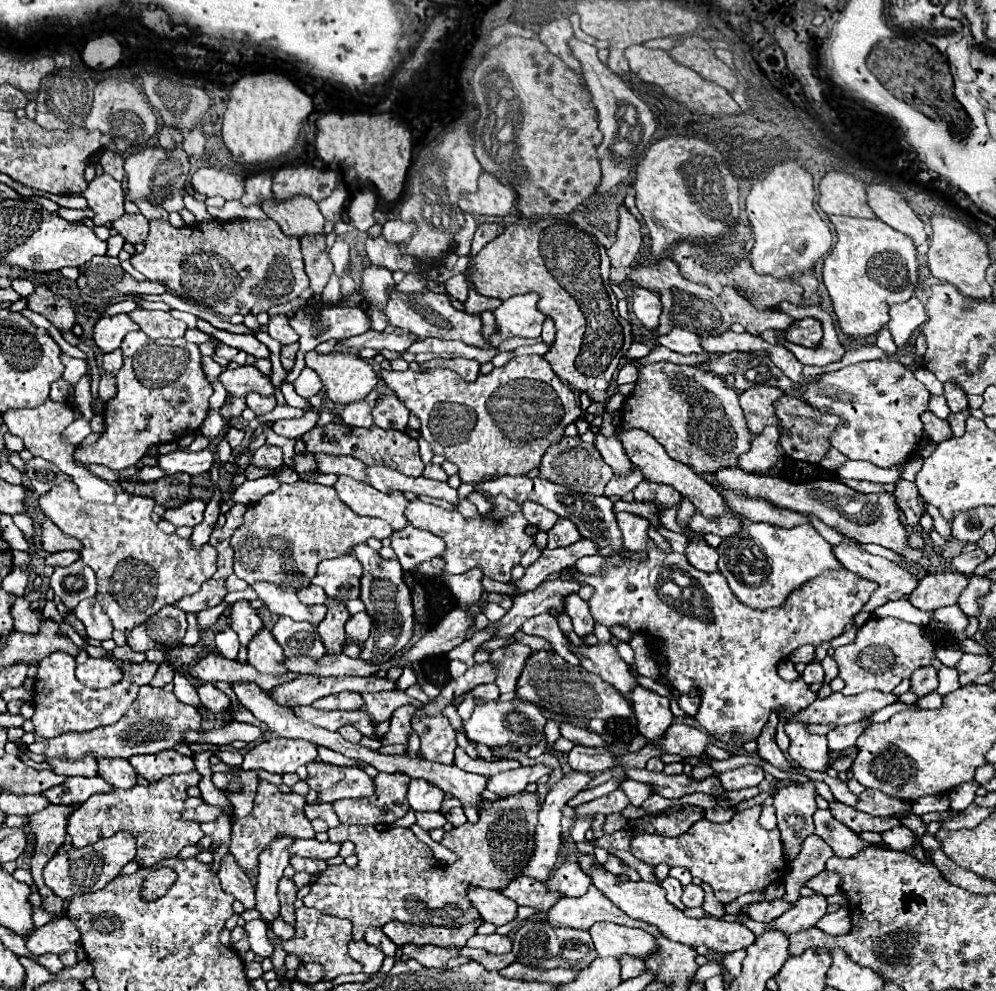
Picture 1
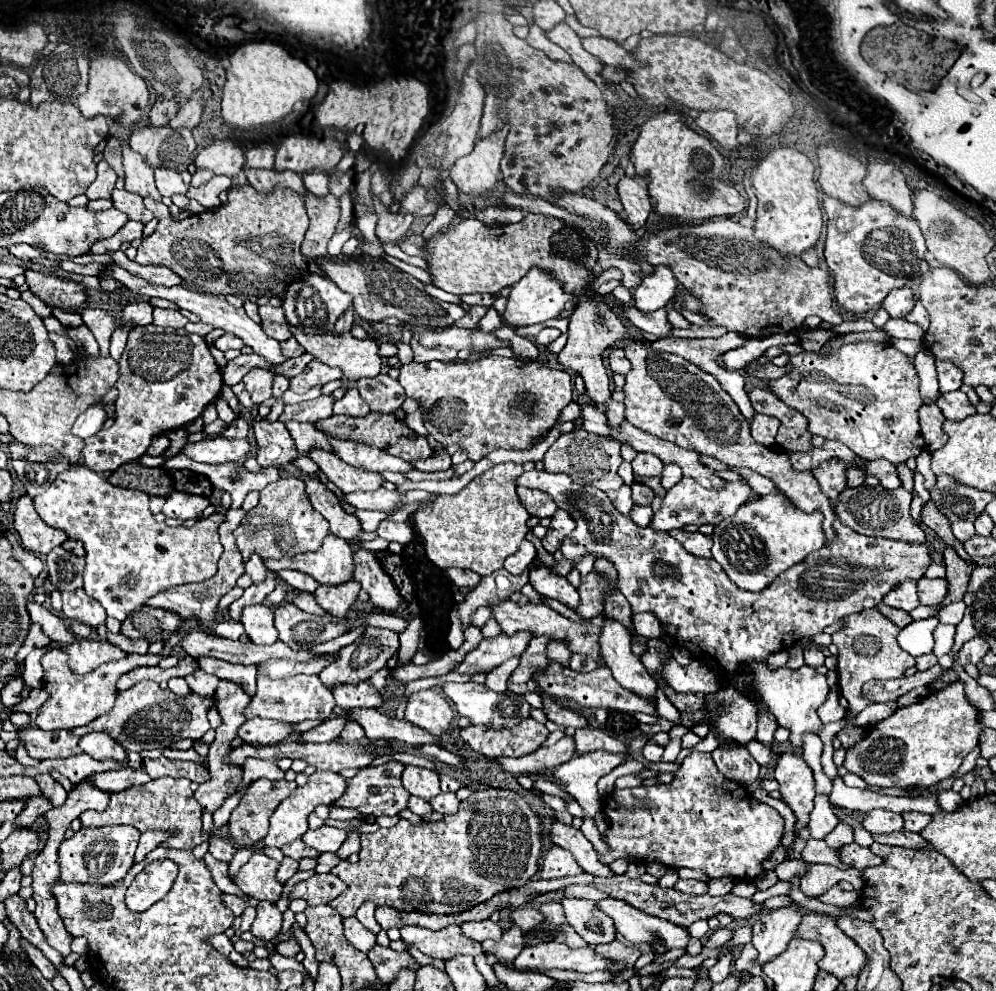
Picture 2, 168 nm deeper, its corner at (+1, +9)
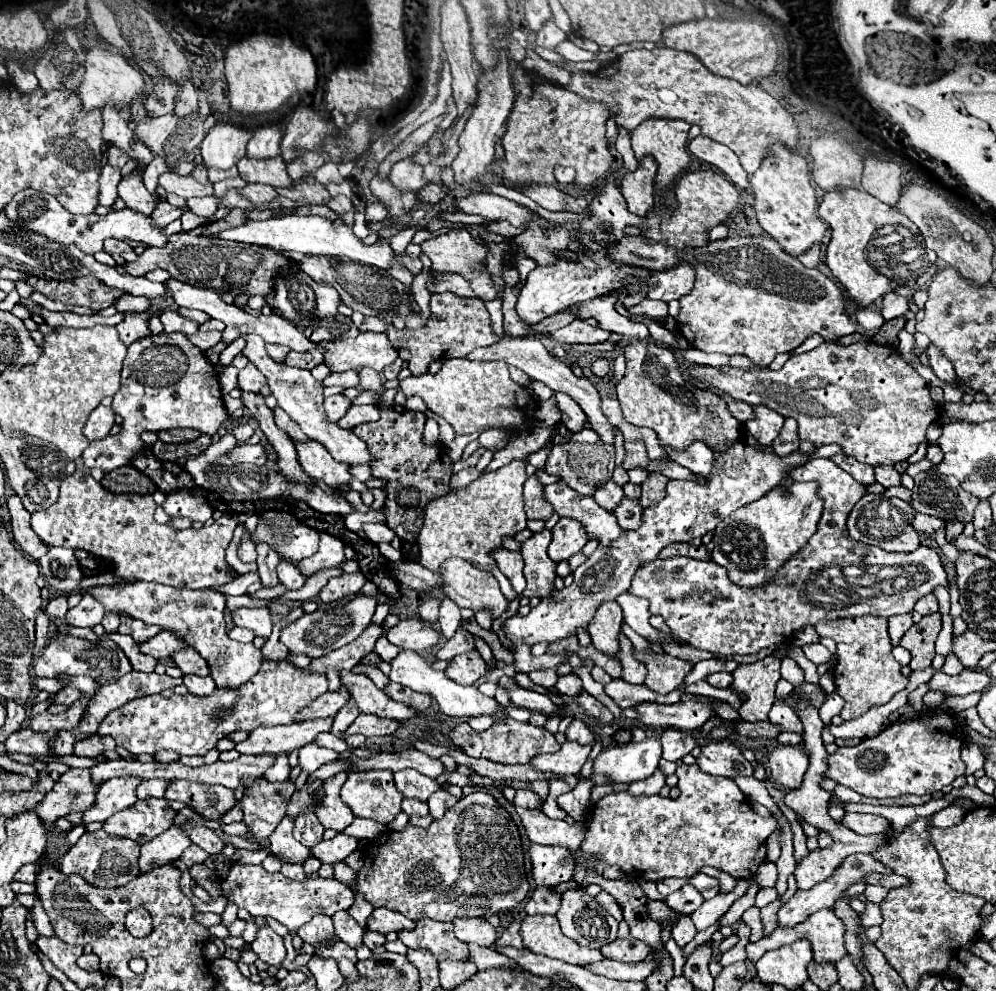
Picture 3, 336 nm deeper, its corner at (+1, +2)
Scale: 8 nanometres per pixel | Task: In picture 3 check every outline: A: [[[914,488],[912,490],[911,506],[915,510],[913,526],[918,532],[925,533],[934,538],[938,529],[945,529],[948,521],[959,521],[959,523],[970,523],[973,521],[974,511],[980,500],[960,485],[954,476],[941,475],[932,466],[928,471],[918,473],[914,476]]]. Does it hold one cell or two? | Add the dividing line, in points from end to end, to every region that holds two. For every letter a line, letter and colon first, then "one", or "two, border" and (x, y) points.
A: two, border (915, 512), (931, 514), (947, 521)

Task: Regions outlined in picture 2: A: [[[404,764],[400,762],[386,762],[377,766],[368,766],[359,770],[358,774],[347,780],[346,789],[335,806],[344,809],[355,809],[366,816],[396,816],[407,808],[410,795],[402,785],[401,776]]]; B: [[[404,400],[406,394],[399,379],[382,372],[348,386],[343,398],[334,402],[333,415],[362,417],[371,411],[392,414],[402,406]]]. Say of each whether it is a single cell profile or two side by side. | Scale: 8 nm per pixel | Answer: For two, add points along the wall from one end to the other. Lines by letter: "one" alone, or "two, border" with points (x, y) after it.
A: one
B: two, border (354, 385), (362, 398), (371, 410)

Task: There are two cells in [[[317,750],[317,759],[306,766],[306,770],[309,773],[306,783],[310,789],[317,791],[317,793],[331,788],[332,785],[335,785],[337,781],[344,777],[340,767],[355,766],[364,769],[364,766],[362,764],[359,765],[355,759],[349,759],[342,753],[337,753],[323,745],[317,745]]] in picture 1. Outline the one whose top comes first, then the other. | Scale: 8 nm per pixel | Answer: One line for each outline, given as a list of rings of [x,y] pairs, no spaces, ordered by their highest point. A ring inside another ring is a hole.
[[[317,745],[317,759],[316,761],[323,761],[323,763],[330,763],[333,765],[337,765],[337,767],[361,767],[361,769],[364,769],[364,766],[356,762],[355,759],[349,759],[349,757],[345,757],[342,753],[337,753],[333,751],[332,749],[330,750],[329,748],[324,747],[323,745],[319,746]]]
[[[311,761],[306,767],[309,773],[306,783],[310,789],[317,791],[317,793],[331,788],[332,785],[335,785],[337,781],[344,777],[343,771],[339,766],[323,763],[323,761]]]

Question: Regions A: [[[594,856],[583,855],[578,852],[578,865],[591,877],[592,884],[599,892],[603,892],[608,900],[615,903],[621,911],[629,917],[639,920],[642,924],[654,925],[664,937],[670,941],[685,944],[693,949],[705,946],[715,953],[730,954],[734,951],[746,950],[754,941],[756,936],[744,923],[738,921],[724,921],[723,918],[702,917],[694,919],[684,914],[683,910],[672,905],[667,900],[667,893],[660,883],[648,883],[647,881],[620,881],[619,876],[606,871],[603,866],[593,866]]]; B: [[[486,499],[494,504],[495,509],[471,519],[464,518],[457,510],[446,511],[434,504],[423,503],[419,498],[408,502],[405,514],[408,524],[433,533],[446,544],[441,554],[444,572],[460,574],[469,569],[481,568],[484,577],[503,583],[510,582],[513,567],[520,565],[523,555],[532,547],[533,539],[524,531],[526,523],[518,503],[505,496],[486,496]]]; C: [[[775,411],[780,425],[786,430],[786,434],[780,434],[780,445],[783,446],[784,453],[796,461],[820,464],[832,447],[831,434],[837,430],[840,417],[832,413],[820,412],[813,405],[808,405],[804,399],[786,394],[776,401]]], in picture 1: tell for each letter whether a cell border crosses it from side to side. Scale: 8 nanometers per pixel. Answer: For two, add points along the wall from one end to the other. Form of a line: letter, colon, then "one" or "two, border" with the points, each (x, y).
A: one
B: one
C: one

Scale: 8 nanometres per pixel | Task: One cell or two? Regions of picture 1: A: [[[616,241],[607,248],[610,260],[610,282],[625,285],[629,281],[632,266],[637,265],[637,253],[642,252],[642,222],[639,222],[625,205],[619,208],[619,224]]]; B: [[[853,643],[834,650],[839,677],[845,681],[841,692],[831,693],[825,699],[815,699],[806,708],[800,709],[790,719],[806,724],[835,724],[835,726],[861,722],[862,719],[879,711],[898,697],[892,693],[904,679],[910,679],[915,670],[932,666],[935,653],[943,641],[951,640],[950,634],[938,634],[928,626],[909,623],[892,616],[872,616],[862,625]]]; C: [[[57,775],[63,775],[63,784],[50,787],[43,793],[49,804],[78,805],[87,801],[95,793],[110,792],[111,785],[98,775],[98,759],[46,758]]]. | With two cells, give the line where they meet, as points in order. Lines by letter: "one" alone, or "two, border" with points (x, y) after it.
A: one
B: two, border (839, 692), (850, 695), (867, 689), (878, 689), (891, 693)
C: two, border (97, 774), (90, 777), (72, 775), (65, 778)

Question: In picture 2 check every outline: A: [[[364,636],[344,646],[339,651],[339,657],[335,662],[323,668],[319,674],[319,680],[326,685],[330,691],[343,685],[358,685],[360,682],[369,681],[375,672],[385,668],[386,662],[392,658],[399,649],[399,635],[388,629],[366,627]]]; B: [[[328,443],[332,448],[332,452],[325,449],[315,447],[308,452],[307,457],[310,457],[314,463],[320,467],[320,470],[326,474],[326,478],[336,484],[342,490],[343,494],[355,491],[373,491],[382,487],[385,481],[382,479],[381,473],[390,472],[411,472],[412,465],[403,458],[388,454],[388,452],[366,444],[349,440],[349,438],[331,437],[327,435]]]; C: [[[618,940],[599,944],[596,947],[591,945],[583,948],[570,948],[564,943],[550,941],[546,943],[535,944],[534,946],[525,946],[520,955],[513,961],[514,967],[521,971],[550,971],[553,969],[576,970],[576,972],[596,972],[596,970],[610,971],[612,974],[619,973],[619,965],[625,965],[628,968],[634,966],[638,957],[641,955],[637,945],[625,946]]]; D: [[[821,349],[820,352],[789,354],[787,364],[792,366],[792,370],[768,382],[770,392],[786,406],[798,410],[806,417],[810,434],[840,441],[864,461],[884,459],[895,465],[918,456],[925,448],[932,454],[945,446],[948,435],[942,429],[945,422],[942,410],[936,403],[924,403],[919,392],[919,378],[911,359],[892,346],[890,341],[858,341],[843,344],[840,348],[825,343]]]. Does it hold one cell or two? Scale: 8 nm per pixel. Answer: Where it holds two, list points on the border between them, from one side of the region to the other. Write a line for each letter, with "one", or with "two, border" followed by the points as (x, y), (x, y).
A: one
B: two, border (331, 452), (356, 467), (380, 473)
C: two, border (595, 947), (594, 949), (599, 954), (612, 961), (613, 965), (610, 970)
D: two, border (924, 403), (918, 409), (918, 423), (925, 447)

